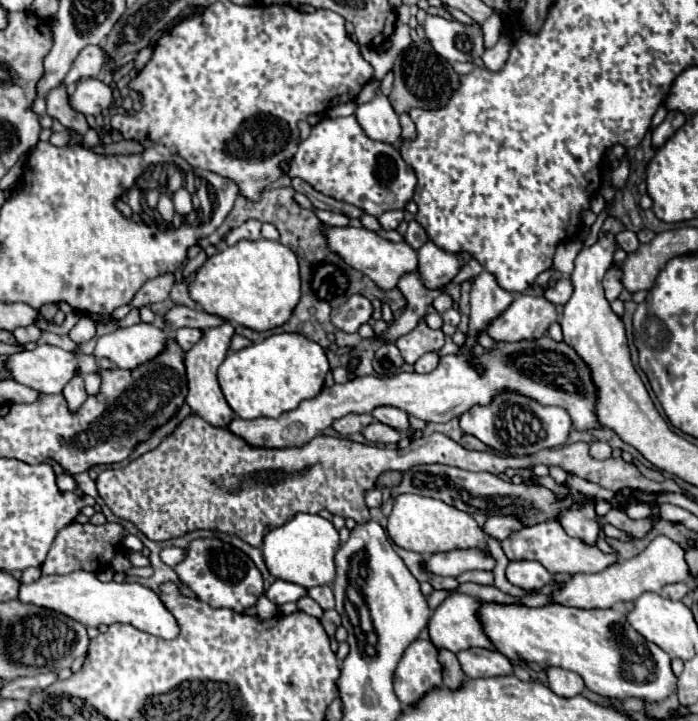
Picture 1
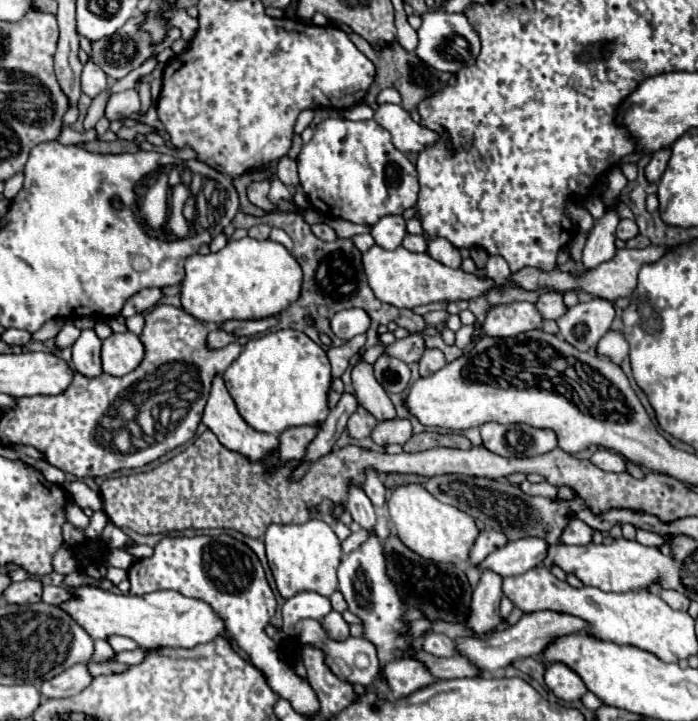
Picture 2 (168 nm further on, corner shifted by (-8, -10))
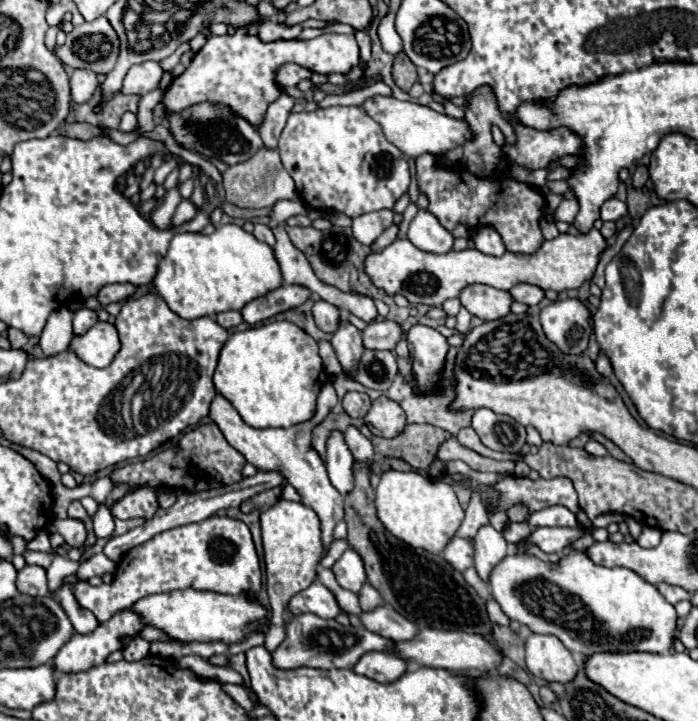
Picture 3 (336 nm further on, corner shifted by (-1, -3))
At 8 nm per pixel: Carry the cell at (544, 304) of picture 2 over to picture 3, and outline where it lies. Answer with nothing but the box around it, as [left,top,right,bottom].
[508,284,544,306]

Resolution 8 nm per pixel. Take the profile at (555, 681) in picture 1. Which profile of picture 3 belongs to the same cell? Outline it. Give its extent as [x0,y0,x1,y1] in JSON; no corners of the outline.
[524,634,578,684]

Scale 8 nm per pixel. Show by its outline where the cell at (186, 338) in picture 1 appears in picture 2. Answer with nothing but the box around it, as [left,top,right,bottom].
[207,325,237,349]

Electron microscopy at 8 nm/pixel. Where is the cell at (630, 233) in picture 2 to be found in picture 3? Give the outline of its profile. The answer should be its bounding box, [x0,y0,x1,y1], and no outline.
[600,196,628,222]

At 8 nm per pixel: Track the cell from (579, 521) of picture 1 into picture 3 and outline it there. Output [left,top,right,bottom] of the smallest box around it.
[528,506,578,526]

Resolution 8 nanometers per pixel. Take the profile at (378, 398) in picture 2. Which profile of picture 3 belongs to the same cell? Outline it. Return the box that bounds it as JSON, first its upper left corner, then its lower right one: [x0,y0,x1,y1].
[330,320,364,368]

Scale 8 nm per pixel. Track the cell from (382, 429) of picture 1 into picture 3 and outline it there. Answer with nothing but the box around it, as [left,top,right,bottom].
[364,396,406,438]

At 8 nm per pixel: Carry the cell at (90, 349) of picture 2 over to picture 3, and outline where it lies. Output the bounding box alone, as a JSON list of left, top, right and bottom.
[74,308,98,334]

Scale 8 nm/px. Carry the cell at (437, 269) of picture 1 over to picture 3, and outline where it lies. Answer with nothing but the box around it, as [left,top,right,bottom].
[408,210,454,254]

